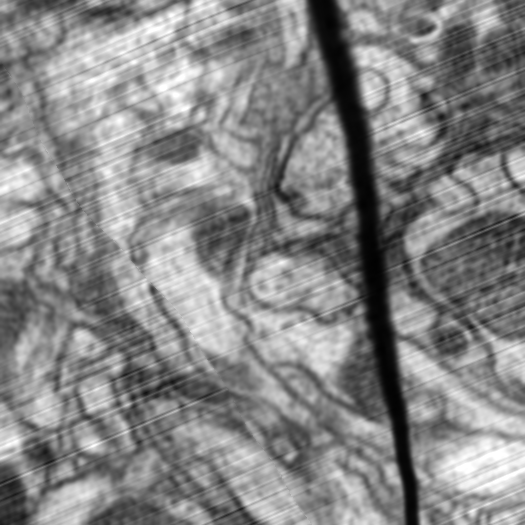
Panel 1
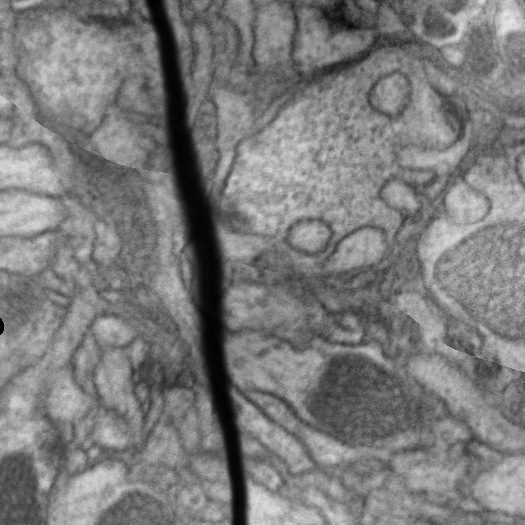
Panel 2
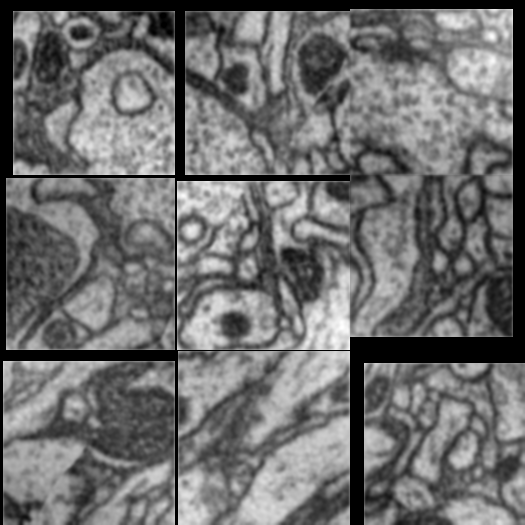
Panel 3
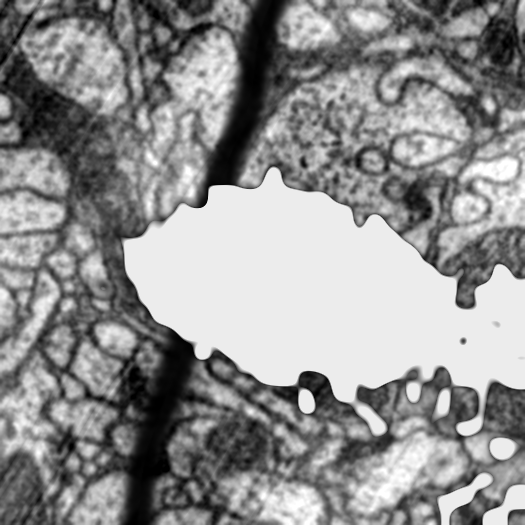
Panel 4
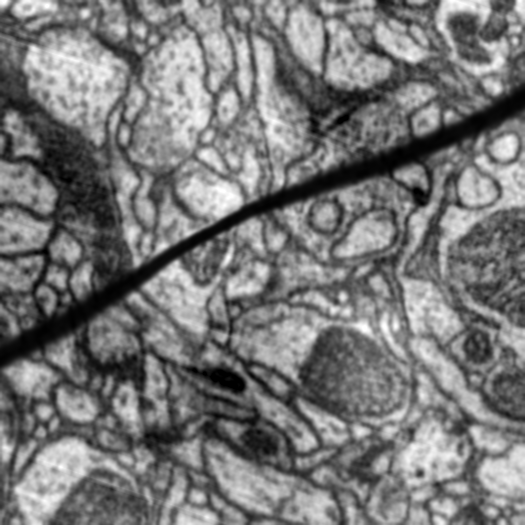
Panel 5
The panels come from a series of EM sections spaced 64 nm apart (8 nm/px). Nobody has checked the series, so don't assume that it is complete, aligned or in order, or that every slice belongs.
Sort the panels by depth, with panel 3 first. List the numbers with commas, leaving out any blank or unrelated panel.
3, 1, 2, 5, 4

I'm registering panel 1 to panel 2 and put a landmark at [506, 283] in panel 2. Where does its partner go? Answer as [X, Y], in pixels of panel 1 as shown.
[498, 278]

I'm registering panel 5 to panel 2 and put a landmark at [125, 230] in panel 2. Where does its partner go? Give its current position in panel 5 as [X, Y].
[96, 252]

